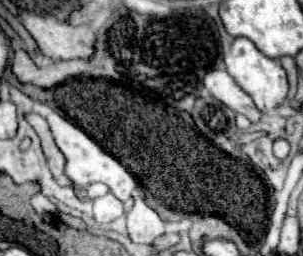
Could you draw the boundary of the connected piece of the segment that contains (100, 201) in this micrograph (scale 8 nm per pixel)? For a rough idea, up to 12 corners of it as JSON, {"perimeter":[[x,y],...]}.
{"perimeter":[[112,192],[94,200],[96,222],[124,214],[124,202]]}

